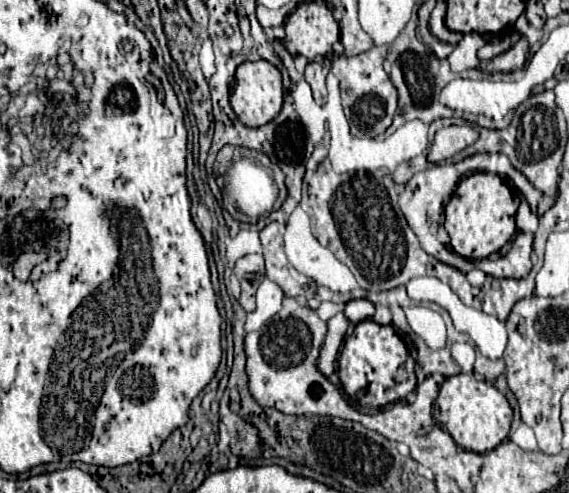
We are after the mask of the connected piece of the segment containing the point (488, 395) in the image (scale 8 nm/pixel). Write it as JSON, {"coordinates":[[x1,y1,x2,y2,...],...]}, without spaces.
{"coordinates":[[458,373,452,377,446,377,440,385,440,393,436,399,438,421,458,447,474,453,484,453,494,447,498,447,510,431,512,423,512,407,508,405,508,399,488,381,476,377,476,373]]}

